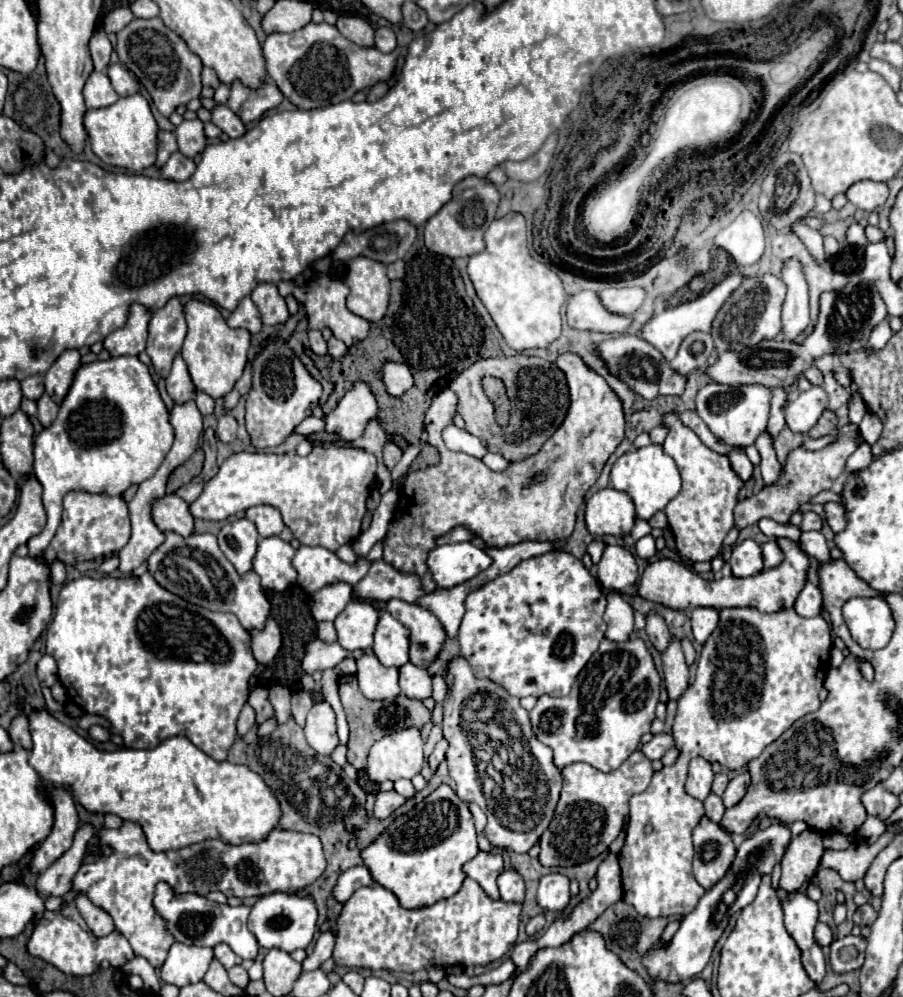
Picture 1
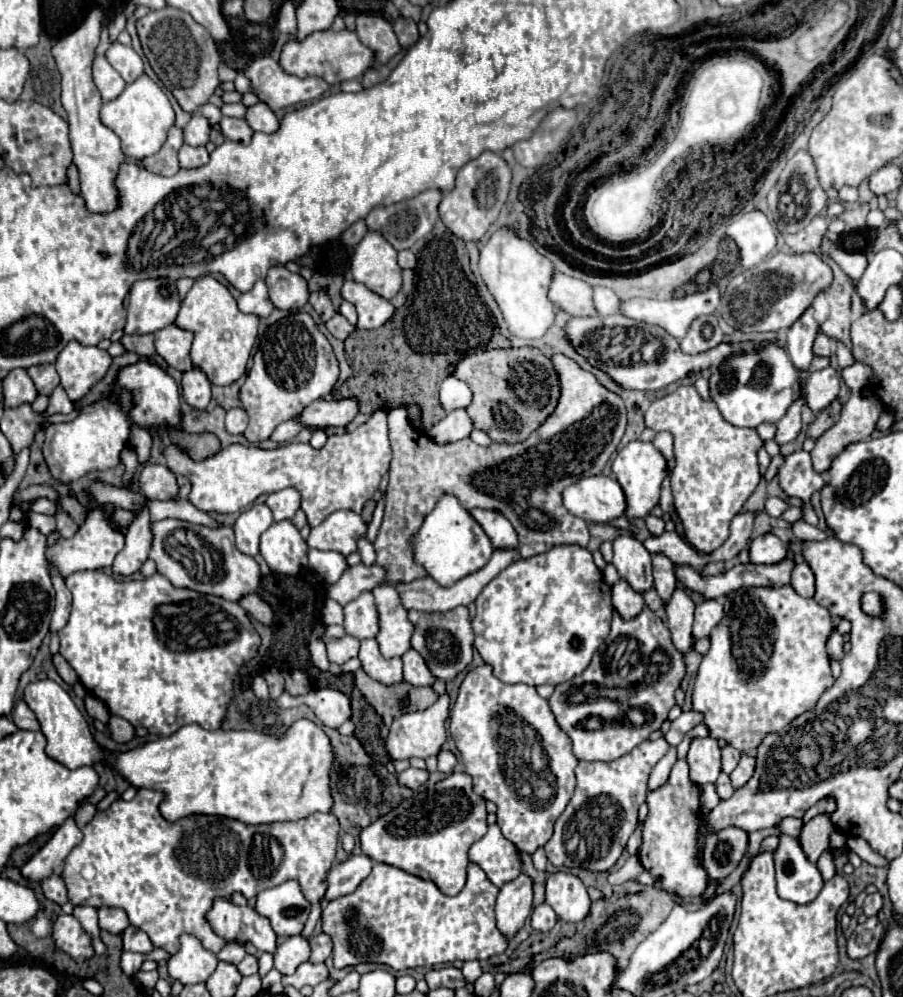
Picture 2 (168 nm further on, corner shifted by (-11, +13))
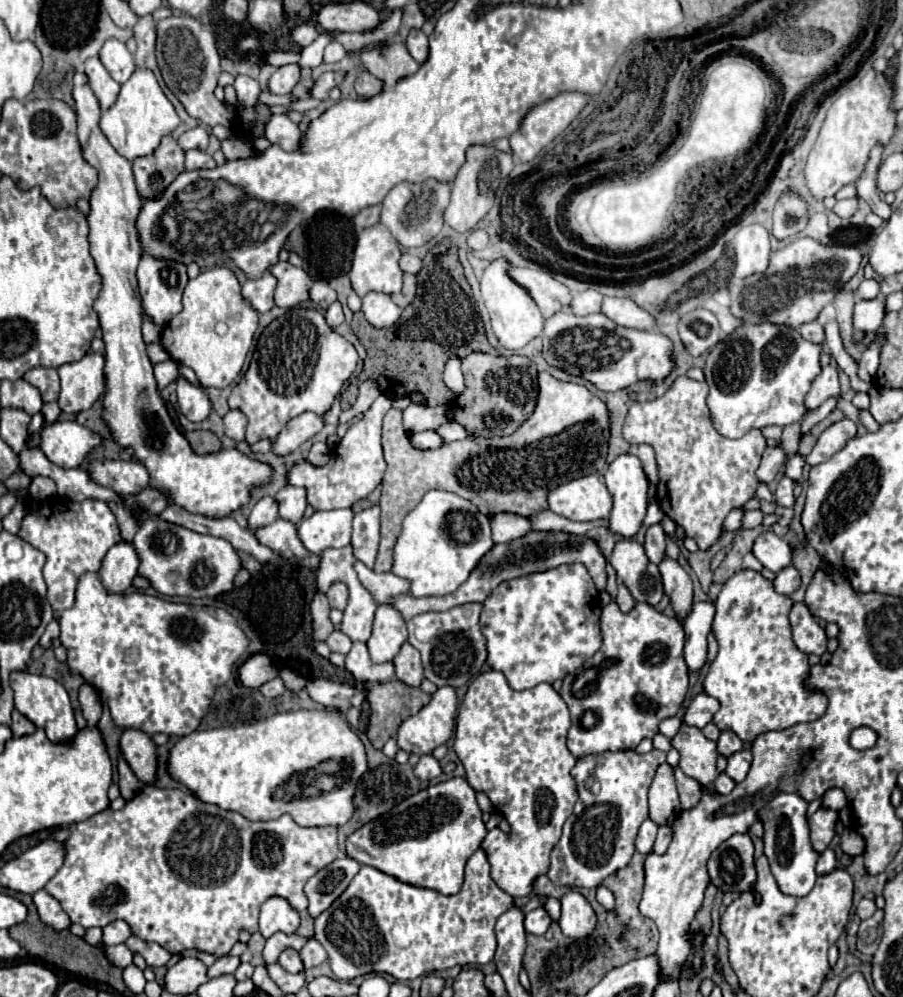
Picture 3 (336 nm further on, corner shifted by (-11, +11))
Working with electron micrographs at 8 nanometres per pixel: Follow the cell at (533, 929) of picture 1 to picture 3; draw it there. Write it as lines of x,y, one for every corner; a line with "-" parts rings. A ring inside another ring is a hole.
543,907
533,909
531,913
525,915
525,931
527,931
527,933
543,935
543,933
549,929
551,923
553,923
553,919
549,917
549,913
547,913

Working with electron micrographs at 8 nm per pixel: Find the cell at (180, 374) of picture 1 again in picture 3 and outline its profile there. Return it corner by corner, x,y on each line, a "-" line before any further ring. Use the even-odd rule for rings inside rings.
187,379
177,381
177,399
179,409
189,421
203,421
211,413
209,397
195,385
191,385

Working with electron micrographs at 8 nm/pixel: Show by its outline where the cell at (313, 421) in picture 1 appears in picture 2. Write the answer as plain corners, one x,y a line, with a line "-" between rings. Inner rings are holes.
289,419
289,421
281,423
281,425
273,431
271,441
275,441
275,443
285,443
285,441
293,439
301,429
303,429
303,427
299,427
299,423
295,423
295,419

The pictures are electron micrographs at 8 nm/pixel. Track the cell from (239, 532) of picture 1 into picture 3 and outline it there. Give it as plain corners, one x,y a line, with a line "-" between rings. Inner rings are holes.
263,497
261,501
257,501
257,505
253,507
251,515
249,515
249,529
261,529
263,525
269,525
271,521
277,519
277,503
273,497

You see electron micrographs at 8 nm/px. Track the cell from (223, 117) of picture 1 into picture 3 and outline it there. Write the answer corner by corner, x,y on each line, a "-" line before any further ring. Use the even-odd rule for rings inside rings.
271,115
271,119
265,123
265,137
271,143
281,145
285,151
299,149
301,141
301,129
297,123
293,123
287,115

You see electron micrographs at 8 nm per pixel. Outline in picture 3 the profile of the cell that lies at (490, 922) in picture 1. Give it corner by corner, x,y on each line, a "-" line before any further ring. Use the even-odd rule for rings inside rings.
477,849
467,861
465,883
461,891
451,897
445,897
433,889
419,889
415,885
407,885
397,877
379,873
379,869
375,867
363,865
361,871
353,877
351,885
343,891
343,895
315,919
315,939
325,947
331,971
341,981
351,981
359,975
373,971
389,973
399,981
409,981
425,973
449,969
455,965
467,965
467,963
483,965
493,961
497,949
493,925
497,917
503,911
507,911
511,903
513,903
511,897
505,895
505,891
501,891
491,879
489,863
481,849

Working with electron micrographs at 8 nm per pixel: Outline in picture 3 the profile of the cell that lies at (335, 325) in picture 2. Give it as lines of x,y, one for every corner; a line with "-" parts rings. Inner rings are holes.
335,301
335,303
325,311
325,321
327,321
327,325
333,327
333,329
345,321
343,311
341,311
341,303
339,303
339,301

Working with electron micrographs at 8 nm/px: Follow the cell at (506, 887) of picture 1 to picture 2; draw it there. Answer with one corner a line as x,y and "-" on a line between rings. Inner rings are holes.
521,873
515,881
501,887
495,905
495,917
497,929
507,939
513,939
513,935
523,927
525,919
531,915
531,901
533,881
525,873

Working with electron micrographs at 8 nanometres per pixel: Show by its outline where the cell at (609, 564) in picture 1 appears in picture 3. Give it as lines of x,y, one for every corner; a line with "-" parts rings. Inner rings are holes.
635,539
617,541
609,561
617,571
617,577
635,597
635,601
645,601
649,605
657,605
661,601
661,573
657,565
647,559
641,543
637,543

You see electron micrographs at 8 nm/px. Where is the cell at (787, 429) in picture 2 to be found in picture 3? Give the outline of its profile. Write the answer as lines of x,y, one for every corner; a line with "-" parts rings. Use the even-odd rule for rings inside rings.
777,441
775,447
767,447
765,453
763,453
763,461
757,469
757,477
759,481
765,481
765,483
771,483
773,477
777,475
777,471
781,469
781,465
785,463
785,449
783,449
783,443

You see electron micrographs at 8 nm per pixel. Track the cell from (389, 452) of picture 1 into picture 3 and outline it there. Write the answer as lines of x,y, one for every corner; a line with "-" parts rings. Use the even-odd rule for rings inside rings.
539,373
537,377
537,383
539,383
539,401
537,401
537,407
535,407
535,413
513,433
513,435
507,435
507,437
497,437
497,439
485,439
485,437
475,437
475,435
469,435
467,439
463,441
453,441
453,443
445,443
441,449
433,449
433,451
421,451
421,449
415,449
409,441
409,433
405,431
403,427
403,411
401,409
389,409
385,419
383,419
383,453
385,453
385,461
387,461
387,471
385,471
385,477
383,477
383,489
381,489
381,543
379,543
379,553
377,553
377,563
375,563
375,571
377,573
391,573
391,561
393,561
393,547
395,547
395,541
399,537
399,529
401,529
401,523
403,523
403,517
415,509
415,505
423,499
423,495
429,491
429,489
443,489
443,491
451,491
451,493
457,493
461,495
463,499
471,501
481,513
487,513
489,517
495,515
495,513
501,513
501,511
509,511
509,513
515,513
515,515
523,515
527,519
535,517
537,513
549,509
547,507
547,493
551,493
551,489
557,489
559,485
575,479
575,477
583,477
583,475
591,475
591,473
599,473
605,465
605,457
607,457
607,449
609,449
609,417
611,417
611,411
607,409
607,405
603,405
603,401
599,397
595,397
585,385
577,385
577,383
565,383
565,381
557,381
555,377
551,377
549,373

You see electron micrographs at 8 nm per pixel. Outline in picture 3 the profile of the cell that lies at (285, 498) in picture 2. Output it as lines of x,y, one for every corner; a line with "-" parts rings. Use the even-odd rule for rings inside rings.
283,487
277,495
275,495
277,503
279,503
279,517
291,521
291,523
299,523
303,517
303,511
307,507
305,501
305,489
303,487

